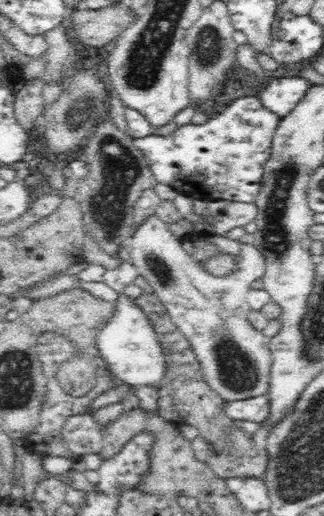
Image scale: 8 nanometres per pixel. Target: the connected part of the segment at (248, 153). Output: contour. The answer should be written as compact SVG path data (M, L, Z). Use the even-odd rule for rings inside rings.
M252 94L238 98L222 114L204 124L178 126L172 136L153 132L133 143L145 154L157 183L168 184L192 198L254 203L260 192L264 163L272 154L273 136L281 120Z

